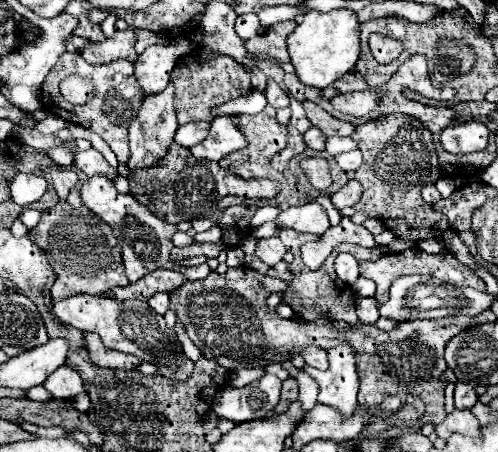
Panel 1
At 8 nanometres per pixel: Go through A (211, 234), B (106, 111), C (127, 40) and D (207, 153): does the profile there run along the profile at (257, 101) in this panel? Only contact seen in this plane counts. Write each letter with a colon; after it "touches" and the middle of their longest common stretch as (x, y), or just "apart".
A: apart
B: apart
C: apart
D: touches (225, 115)

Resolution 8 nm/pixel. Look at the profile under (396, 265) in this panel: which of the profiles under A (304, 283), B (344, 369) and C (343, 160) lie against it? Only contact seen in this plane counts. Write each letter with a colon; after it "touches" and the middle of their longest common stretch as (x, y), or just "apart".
A: touches (370, 260)
B: apart
C: apart

